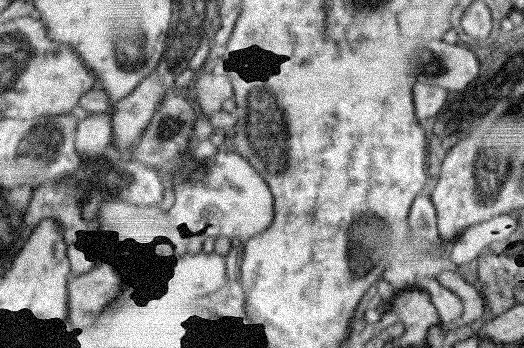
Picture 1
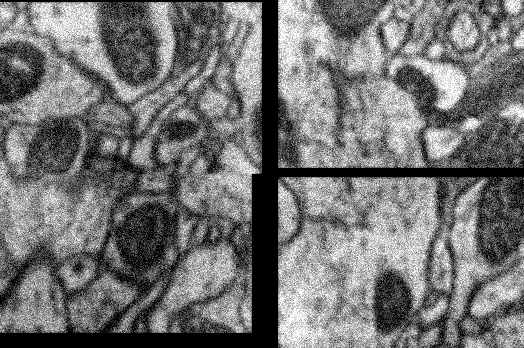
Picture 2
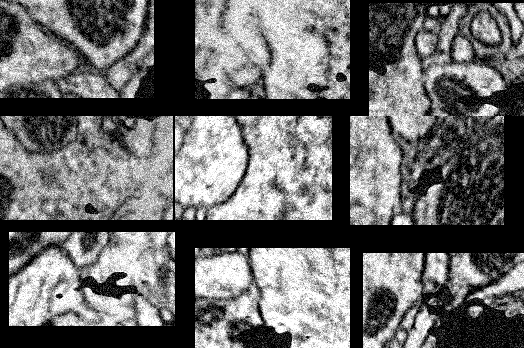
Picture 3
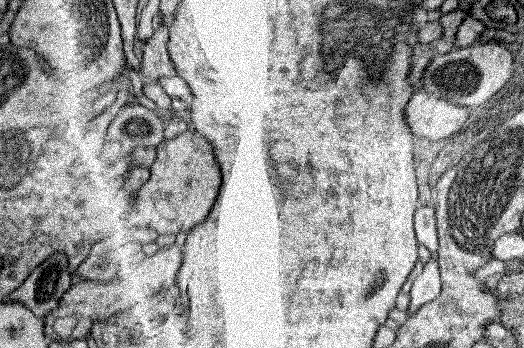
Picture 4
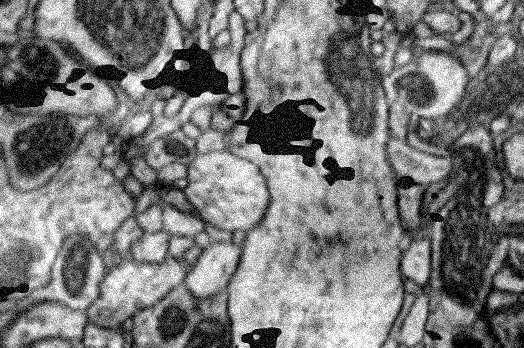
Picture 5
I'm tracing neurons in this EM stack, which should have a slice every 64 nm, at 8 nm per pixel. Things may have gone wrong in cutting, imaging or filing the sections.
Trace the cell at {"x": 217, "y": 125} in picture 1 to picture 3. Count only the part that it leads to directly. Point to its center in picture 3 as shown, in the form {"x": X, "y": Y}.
{"x": 247, "y": 77}

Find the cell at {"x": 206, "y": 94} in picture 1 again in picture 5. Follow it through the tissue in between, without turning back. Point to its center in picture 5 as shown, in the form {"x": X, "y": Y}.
{"x": 202, "y": 117}

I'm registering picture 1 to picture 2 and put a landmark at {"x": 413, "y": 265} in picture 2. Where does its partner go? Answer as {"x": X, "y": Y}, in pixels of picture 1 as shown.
{"x": 396, "y": 216}

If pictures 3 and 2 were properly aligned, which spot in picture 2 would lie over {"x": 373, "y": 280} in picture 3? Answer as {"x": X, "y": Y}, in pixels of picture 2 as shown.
{"x": 386, "y": 278}

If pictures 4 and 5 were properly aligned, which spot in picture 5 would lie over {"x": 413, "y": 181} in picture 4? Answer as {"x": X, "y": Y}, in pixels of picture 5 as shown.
{"x": 401, "y": 225}

